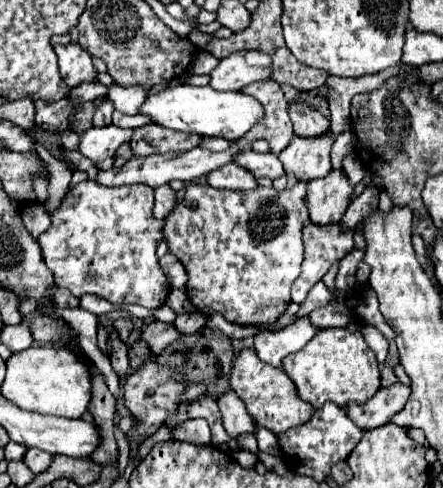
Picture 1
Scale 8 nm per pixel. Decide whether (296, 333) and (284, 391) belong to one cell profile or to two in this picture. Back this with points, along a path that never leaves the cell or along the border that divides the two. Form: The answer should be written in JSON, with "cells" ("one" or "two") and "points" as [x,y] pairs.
{"cells":"two","points":[[253,347],[257,351],[258,357],[264,363],[268,363],[268,365],[271,365],[272,367],[281,367]]}

